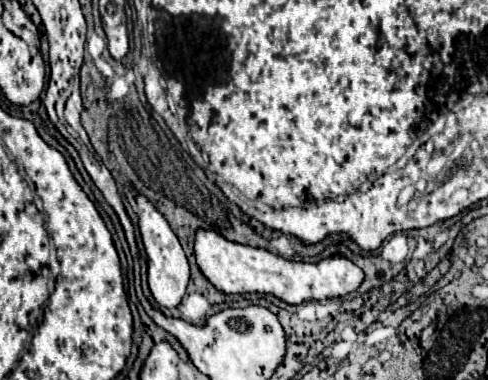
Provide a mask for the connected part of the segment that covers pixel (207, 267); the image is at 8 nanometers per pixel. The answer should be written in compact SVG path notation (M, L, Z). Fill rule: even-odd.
M197 229L197 265L201 273L211 281L215 289L221 293L269 293L277 299L299 305L303 301L323 301L345 297L347 293L359 289L363 283L363 271L345 257L331 257L321 263L303 263L303 261L287 261L279 255L273 255L265 249L255 249L249 245L239 245L227 241L217 231Z

